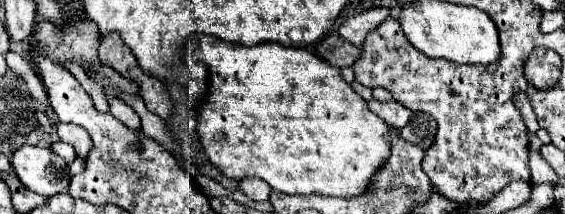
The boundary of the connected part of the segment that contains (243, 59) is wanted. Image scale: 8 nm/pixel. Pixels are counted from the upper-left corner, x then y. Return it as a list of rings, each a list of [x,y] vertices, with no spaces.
[[[194,35],[186,47],[190,59],[202,61],[210,73],[210,93],[200,103],[198,133],[206,155],[230,179],[264,179],[282,193],[322,193],[336,197],[364,195],[372,177],[390,157],[390,127],[368,109],[368,103],[344,81],[340,69],[330,67],[308,47],[258,43],[246,47],[214,35]]]

